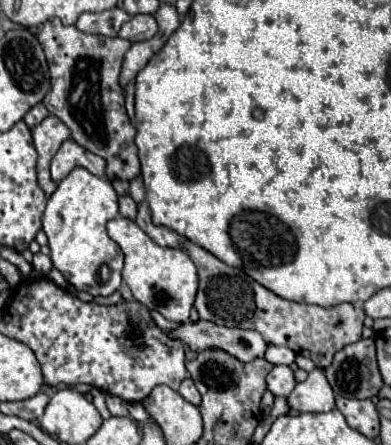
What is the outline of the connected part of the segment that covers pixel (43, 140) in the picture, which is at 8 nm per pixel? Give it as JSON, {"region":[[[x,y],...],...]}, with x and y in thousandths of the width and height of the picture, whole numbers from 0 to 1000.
{"region":[[[120,261],[79,297],[84,297],[90,337],[100,346],[100,355],[95,355],[95,409],[100,409],[105,427],[120,440],[130,440],[141,431],[146,413],[125,396],[125,369],[130,369],[130,355],[146,346],[151,328],[176,310],[176,288],[146,261]]]}

